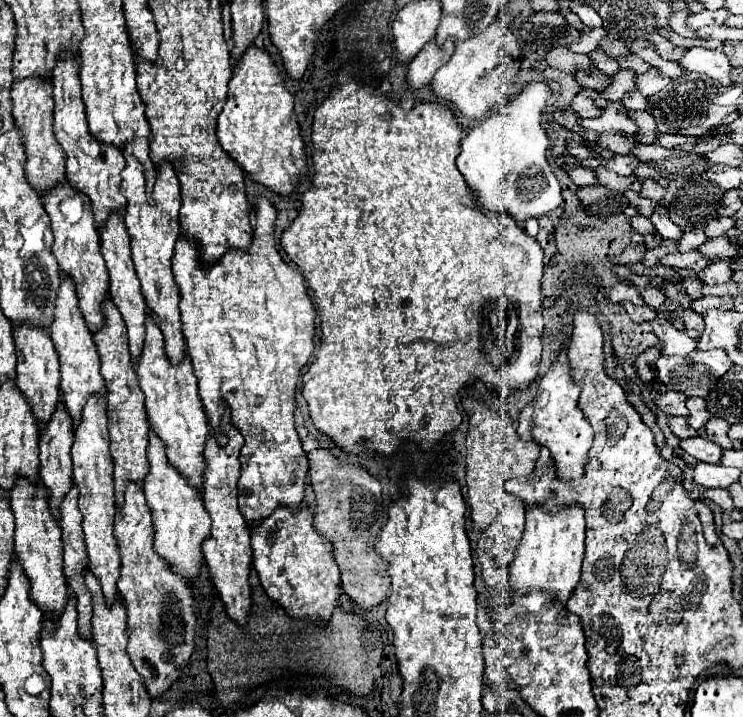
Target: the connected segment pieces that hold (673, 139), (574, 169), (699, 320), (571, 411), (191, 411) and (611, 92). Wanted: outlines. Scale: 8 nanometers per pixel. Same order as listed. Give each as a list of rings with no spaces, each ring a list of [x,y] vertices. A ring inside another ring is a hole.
[[[659,133],[657,143],[659,143],[659,145],[665,145],[665,147],[671,149],[681,144],[695,143],[695,139],[697,139],[697,137],[685,137],[685,135],[663,135],[663,133]]]
[[[577,163],[577,165],[563,165],[563,167],[569,173],[569,177],[575,181],[575,185],[579,185],[579,187],[587,187],[587,185],[595,185],[597,183],[595,171],[583,167],[581,163]]]
[[[673,305],[673,311],[683,319],[683,323],[685,323],[685,331],[687,331],[691,337],[699,339],[701,333],[703,333],[703,329],[705,329],[703,315],[695,313],[693,309],[681,309],[679,305]]]
[[[571,327],[561,329],[563,345],[557,359],[551,363],[549,371],[541,377],[537,395],[527,403],[517,419],[517,433],[523,439],[533,439],[539,445],[545,445],[555,461],[561,479],[577,479],[583,475],[583,465],[587,463],[587,451],[593,443],[593,427],[587,423],[583,411],[579,411],[579,393],[581,387],[573,381],[571,365],[567,359],[567,349],[571,343]]]
[[[147,311],[145,319],[145,347],[137,361],[137,377],[139,387],[145,393],[145,409],[149,417],[149,425],[157,431],[157,435],[167,445],[167,457],[171,465],[185,475],[199,491],[203,489],[203,445],[209,433],[209,419],[205,415],[203,403],[197,393],[197,379],[193,373],[191,357],[185,351],[179,365],[173,365],[165,357],[165,339],[159,331],[157,317],[153,311]]]
[[[621,69],[621,71],[613,77],[613,83],[601,93],[601,97],[605,97],[607,101],[621,101],[625,93],[637,89],[635,77],[637,77],[637,73],[633,73],[633,71],[629,71],[629,69]]]

